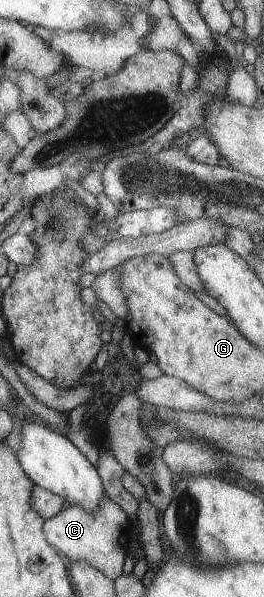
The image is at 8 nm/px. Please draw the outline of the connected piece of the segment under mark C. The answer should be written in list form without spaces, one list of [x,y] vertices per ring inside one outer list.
[[[107,493],[93,511],[85,511],[81,503],[75,503],[67,505],[55,517],[43,521],[45,540],[66,562],[87,561],[111,581],[117,580],[123,573],[123,564],[130,545],[130,529],[131,523],[125,511]]]

